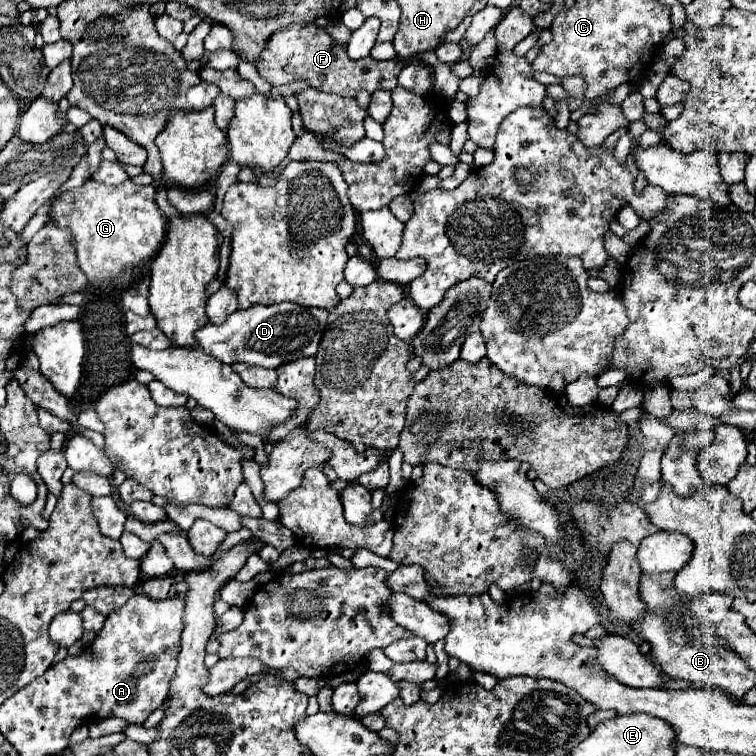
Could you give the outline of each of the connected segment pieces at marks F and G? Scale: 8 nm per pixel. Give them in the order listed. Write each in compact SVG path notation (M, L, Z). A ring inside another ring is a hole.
M315 23L309 25L287 25L275 31L265 41L265 53L257 59L256 69L259 75L271 83L271 87L291 83L295 79L307 79L311 87L323 93L335 93L341 97L355 97L359 89L375 93L377 89L393 91L397 87L397 75L405 67L401 61L375 61L371 57L353 61L347 57L347 49L327 35L327 31ZM313 29L321 29L321 37L313 37Z
M89 179L81 187L61 193L51 203L45 225L51 223L71 231L77 265L91 285L103 285L125 271L141 275L141 267L161 249L169 223L155 201L155 193L155 185L137 185L131 179L119 185L103 185Z

